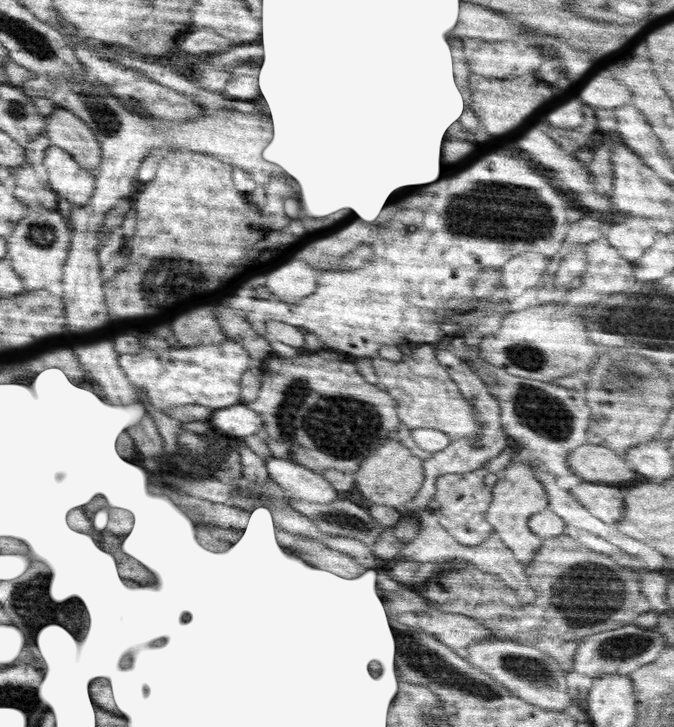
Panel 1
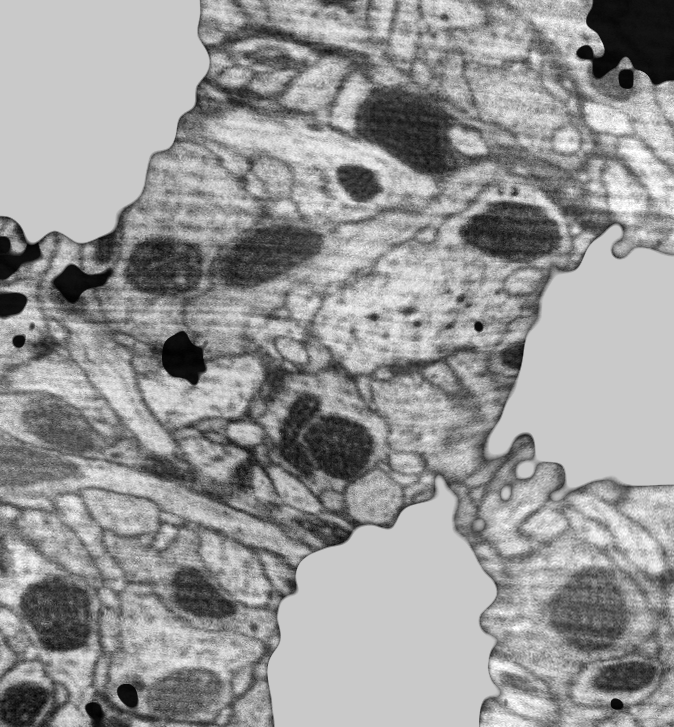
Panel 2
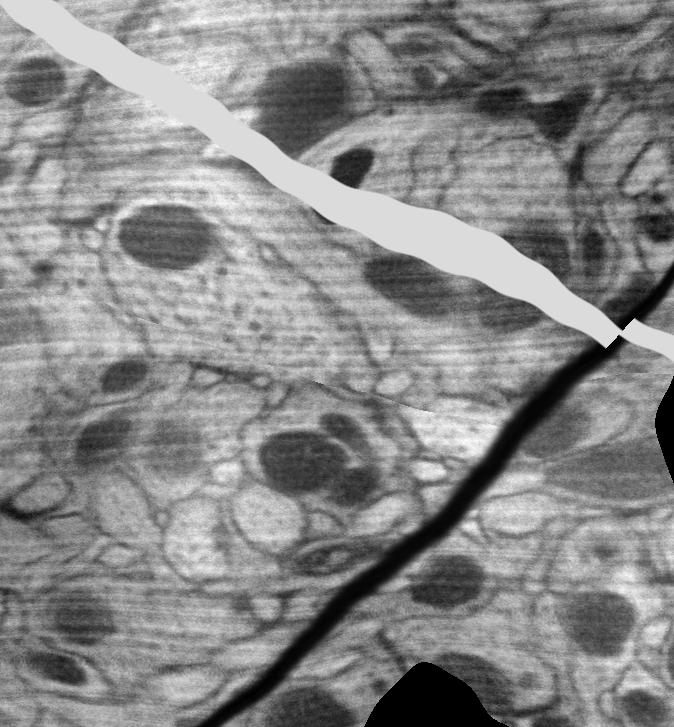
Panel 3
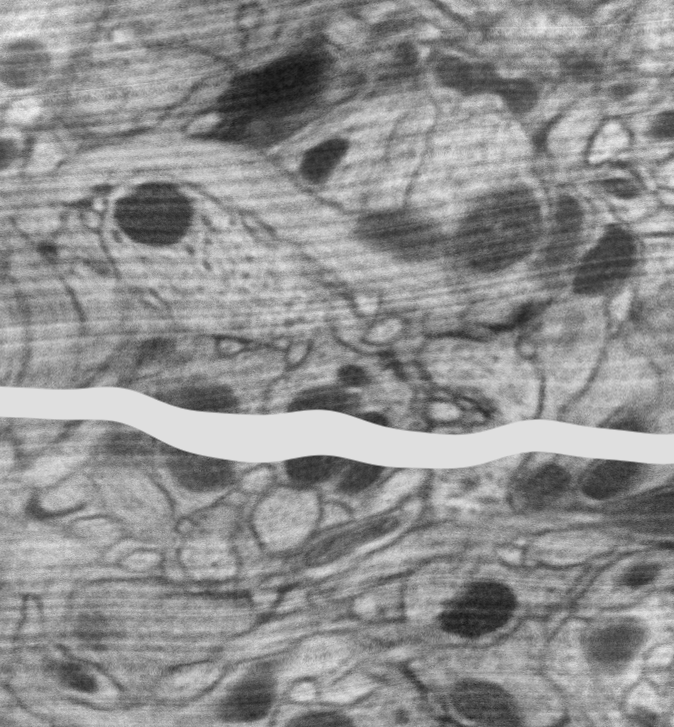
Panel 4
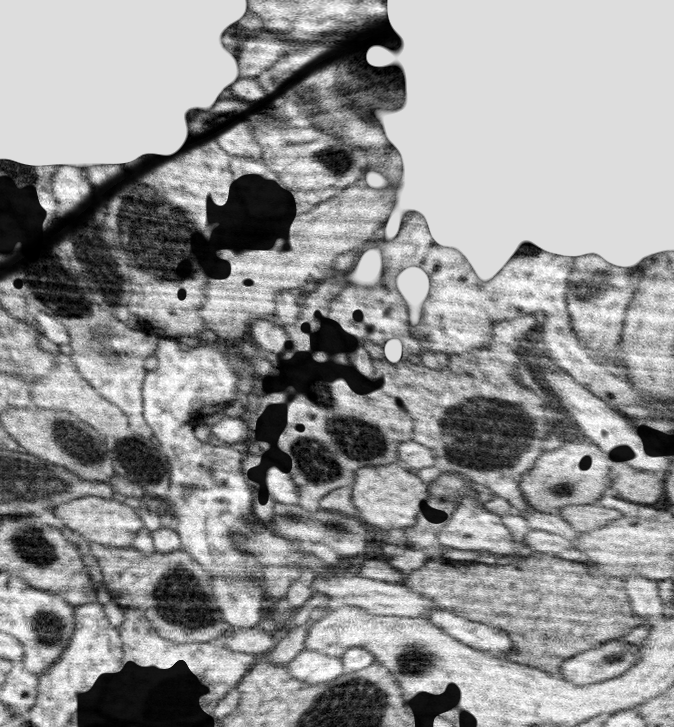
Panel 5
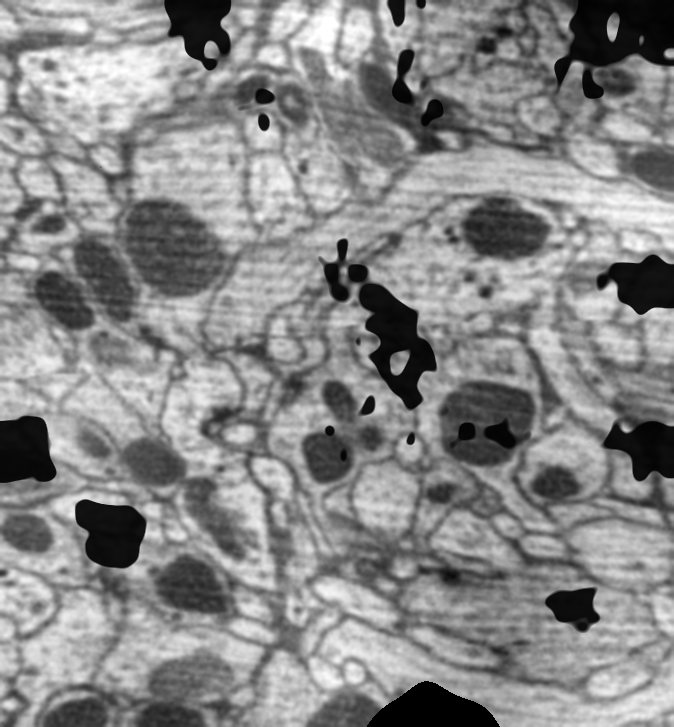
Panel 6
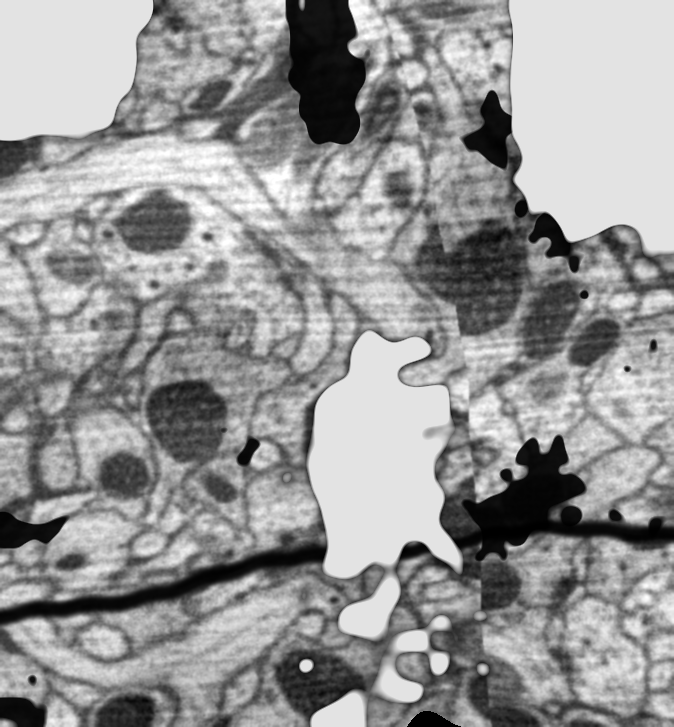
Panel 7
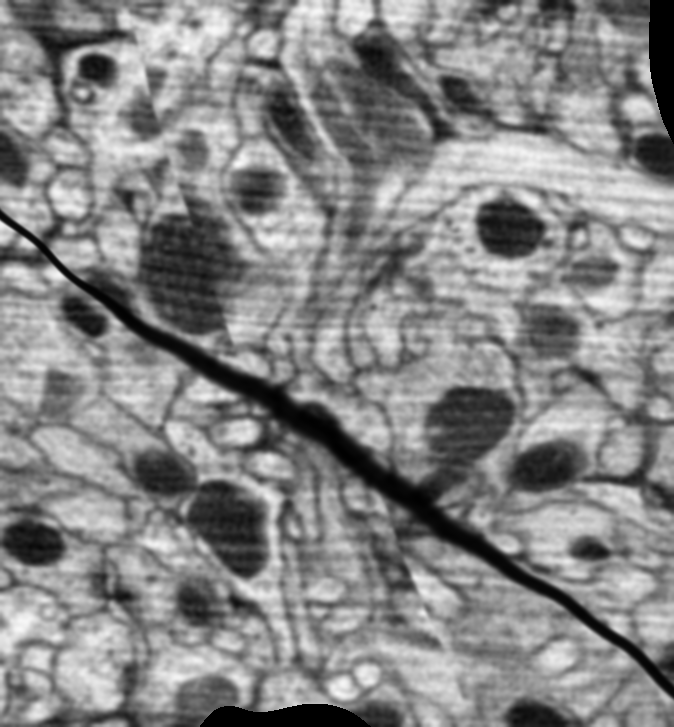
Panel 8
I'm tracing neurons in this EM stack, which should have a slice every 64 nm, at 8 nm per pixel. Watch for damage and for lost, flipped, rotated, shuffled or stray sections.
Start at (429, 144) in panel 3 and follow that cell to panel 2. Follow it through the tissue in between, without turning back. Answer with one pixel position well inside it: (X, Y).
(276, 176)

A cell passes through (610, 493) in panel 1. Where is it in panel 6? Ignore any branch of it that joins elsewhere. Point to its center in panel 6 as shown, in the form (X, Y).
(566, 515)

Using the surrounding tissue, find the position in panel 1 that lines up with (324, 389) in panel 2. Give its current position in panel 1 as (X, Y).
(322, 370)

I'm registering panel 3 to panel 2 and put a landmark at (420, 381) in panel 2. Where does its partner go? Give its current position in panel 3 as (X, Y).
(218, 386)

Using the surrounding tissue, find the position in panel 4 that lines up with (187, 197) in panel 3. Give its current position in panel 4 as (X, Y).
(172, 174)

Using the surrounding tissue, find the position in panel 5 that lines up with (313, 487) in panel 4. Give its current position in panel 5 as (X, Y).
(361, 468)

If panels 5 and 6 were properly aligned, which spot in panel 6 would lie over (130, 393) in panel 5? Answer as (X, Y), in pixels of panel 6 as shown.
(148, 397)

